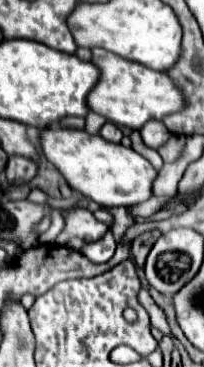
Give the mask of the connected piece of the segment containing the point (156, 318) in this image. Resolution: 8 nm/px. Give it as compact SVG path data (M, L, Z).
M141 290L141 292L139 292L139 302L141 302L141 304L145 306L145 310L149 312L151 324L153 324L155 328L159 328L163 334L171 336L171 330L169 330L169 324L167 324L167 316L165 316L165 312L155 304L155 300L149 296L147 290Z

